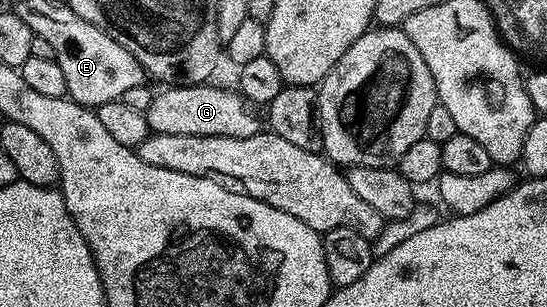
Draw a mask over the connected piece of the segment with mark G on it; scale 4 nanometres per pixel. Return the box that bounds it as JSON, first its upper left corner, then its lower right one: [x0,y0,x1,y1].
[146,84,264,136]

